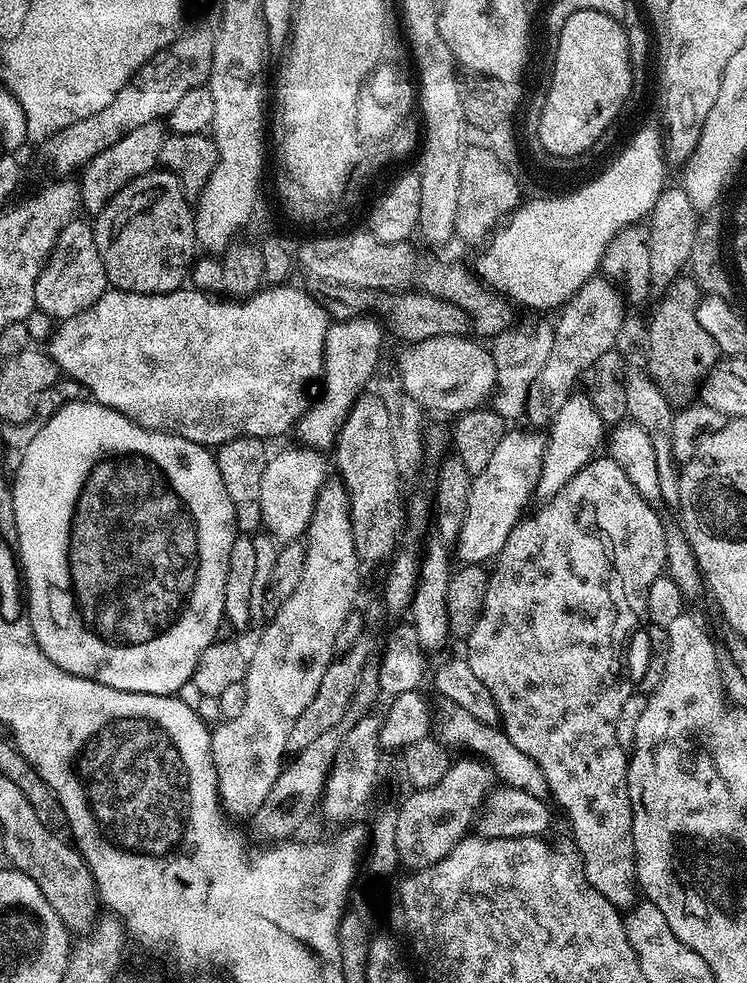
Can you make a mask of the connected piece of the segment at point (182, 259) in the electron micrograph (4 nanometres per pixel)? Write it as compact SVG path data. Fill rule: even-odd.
M141 171L123 184L95 217L96 250L100 253L103 275L113 289L121 292L175 292L190 272L192 251L197 251L196 217L193 205L188 204L180 189L181 177L175 171Z

